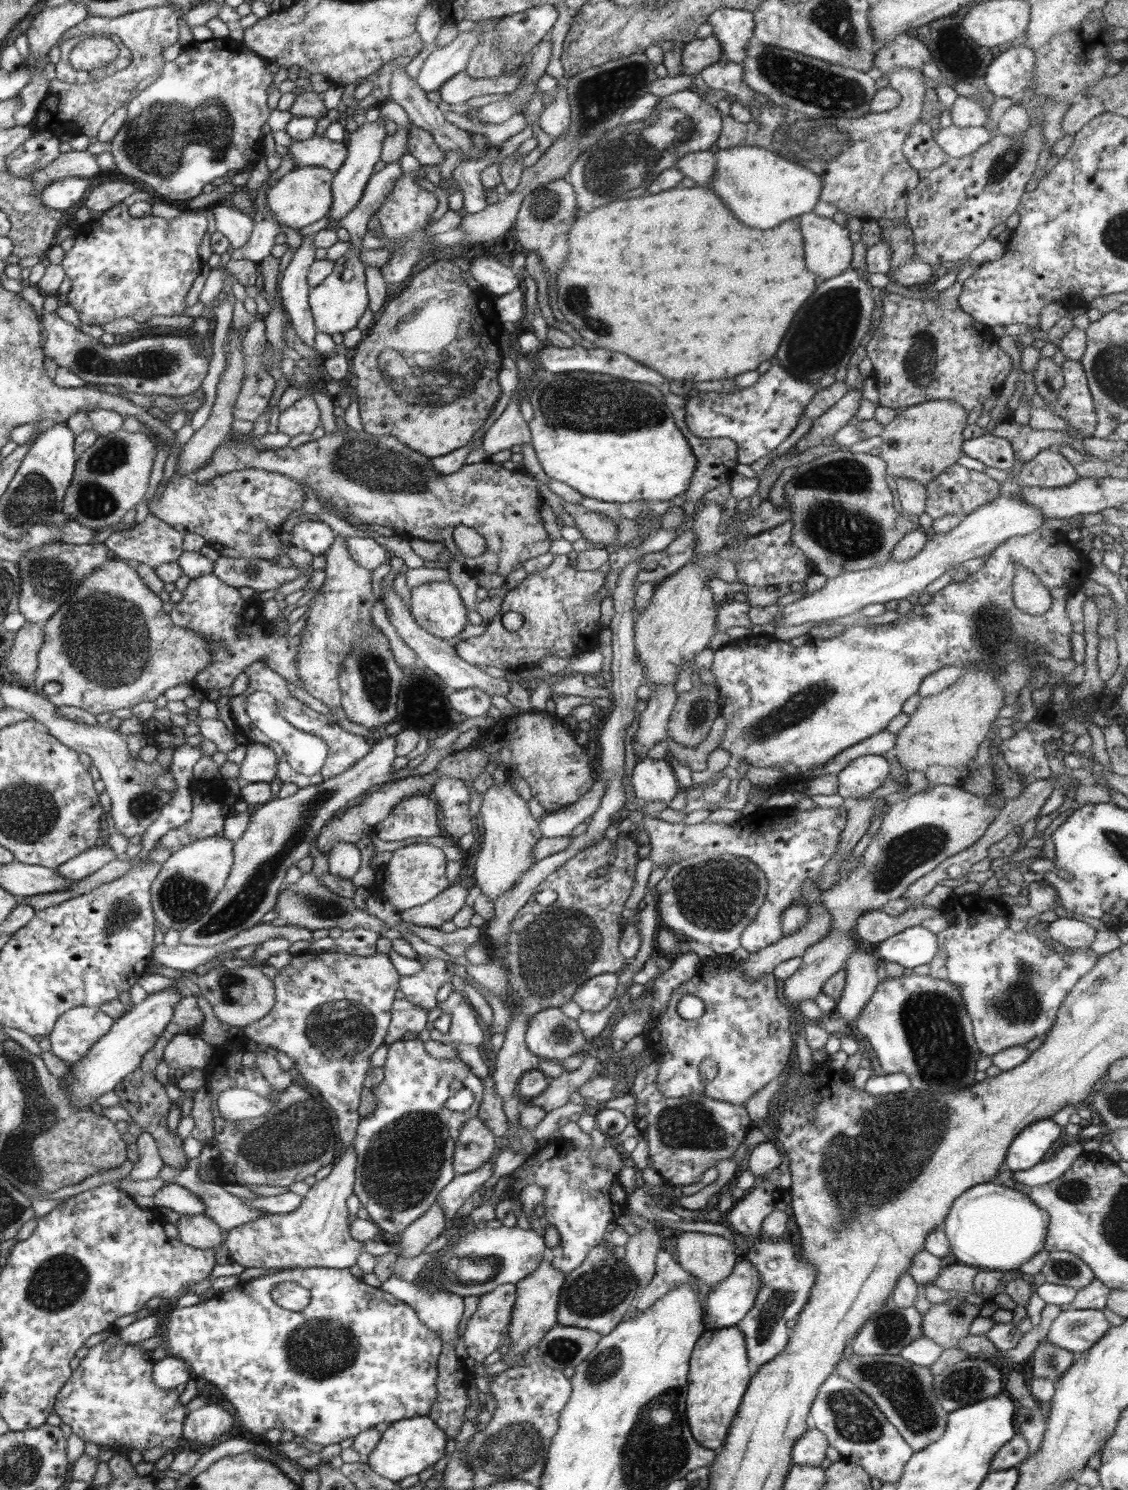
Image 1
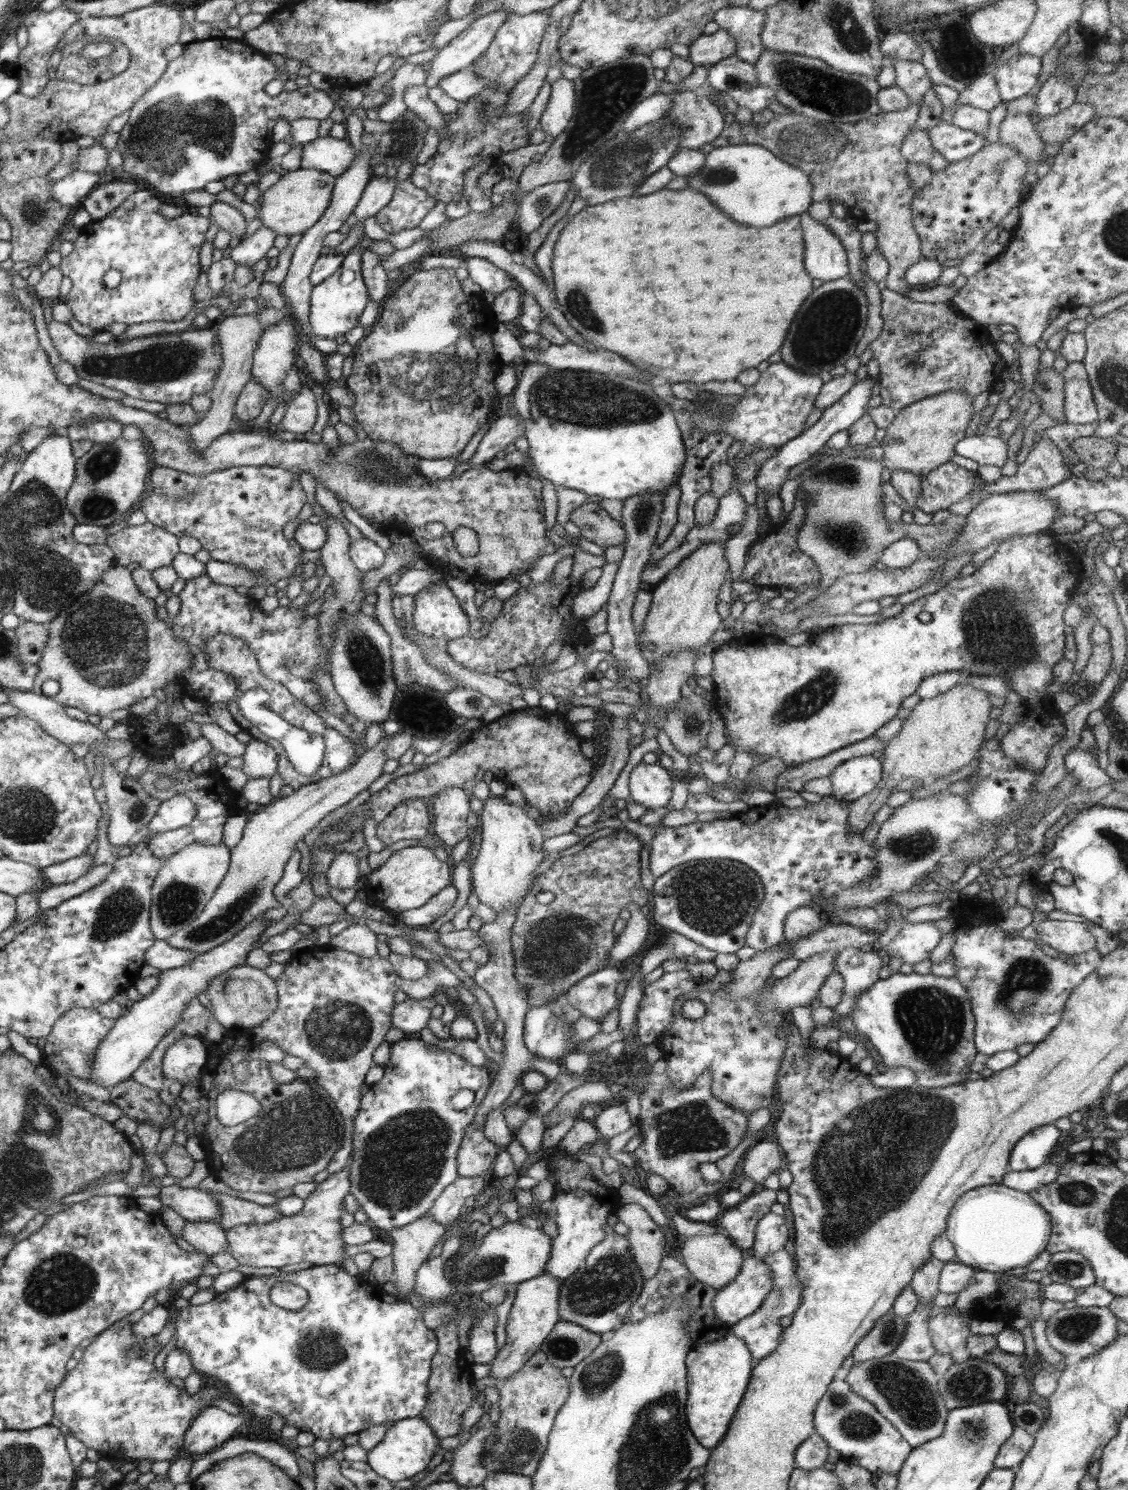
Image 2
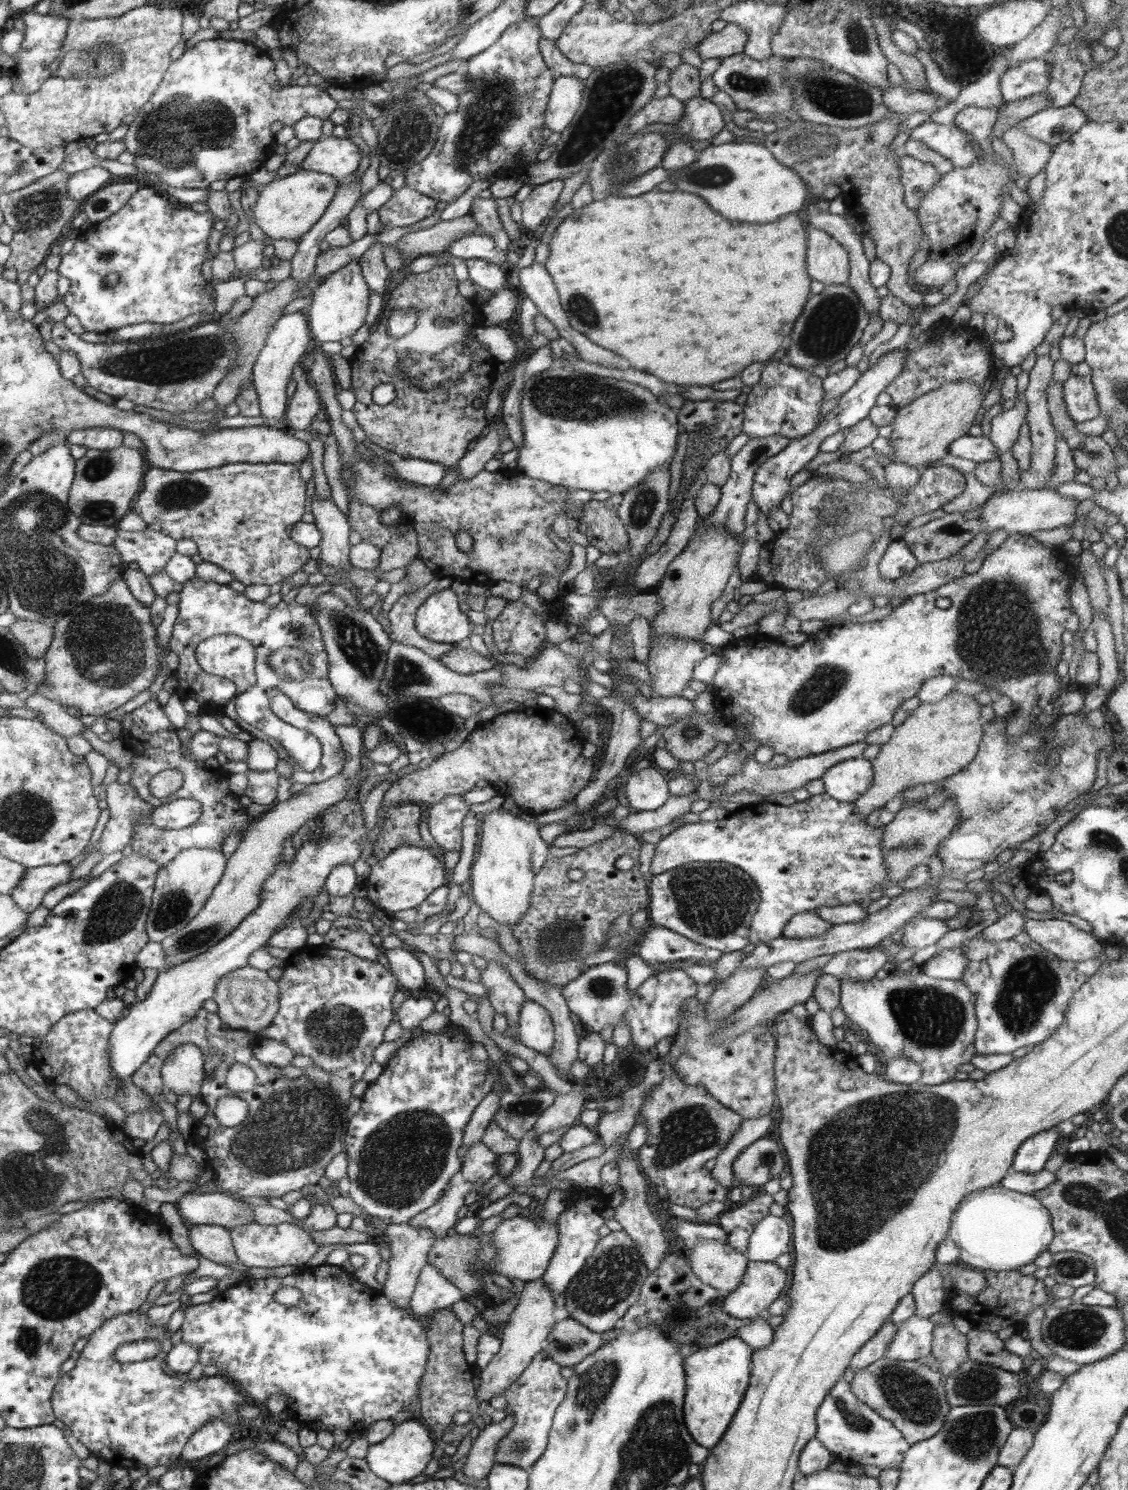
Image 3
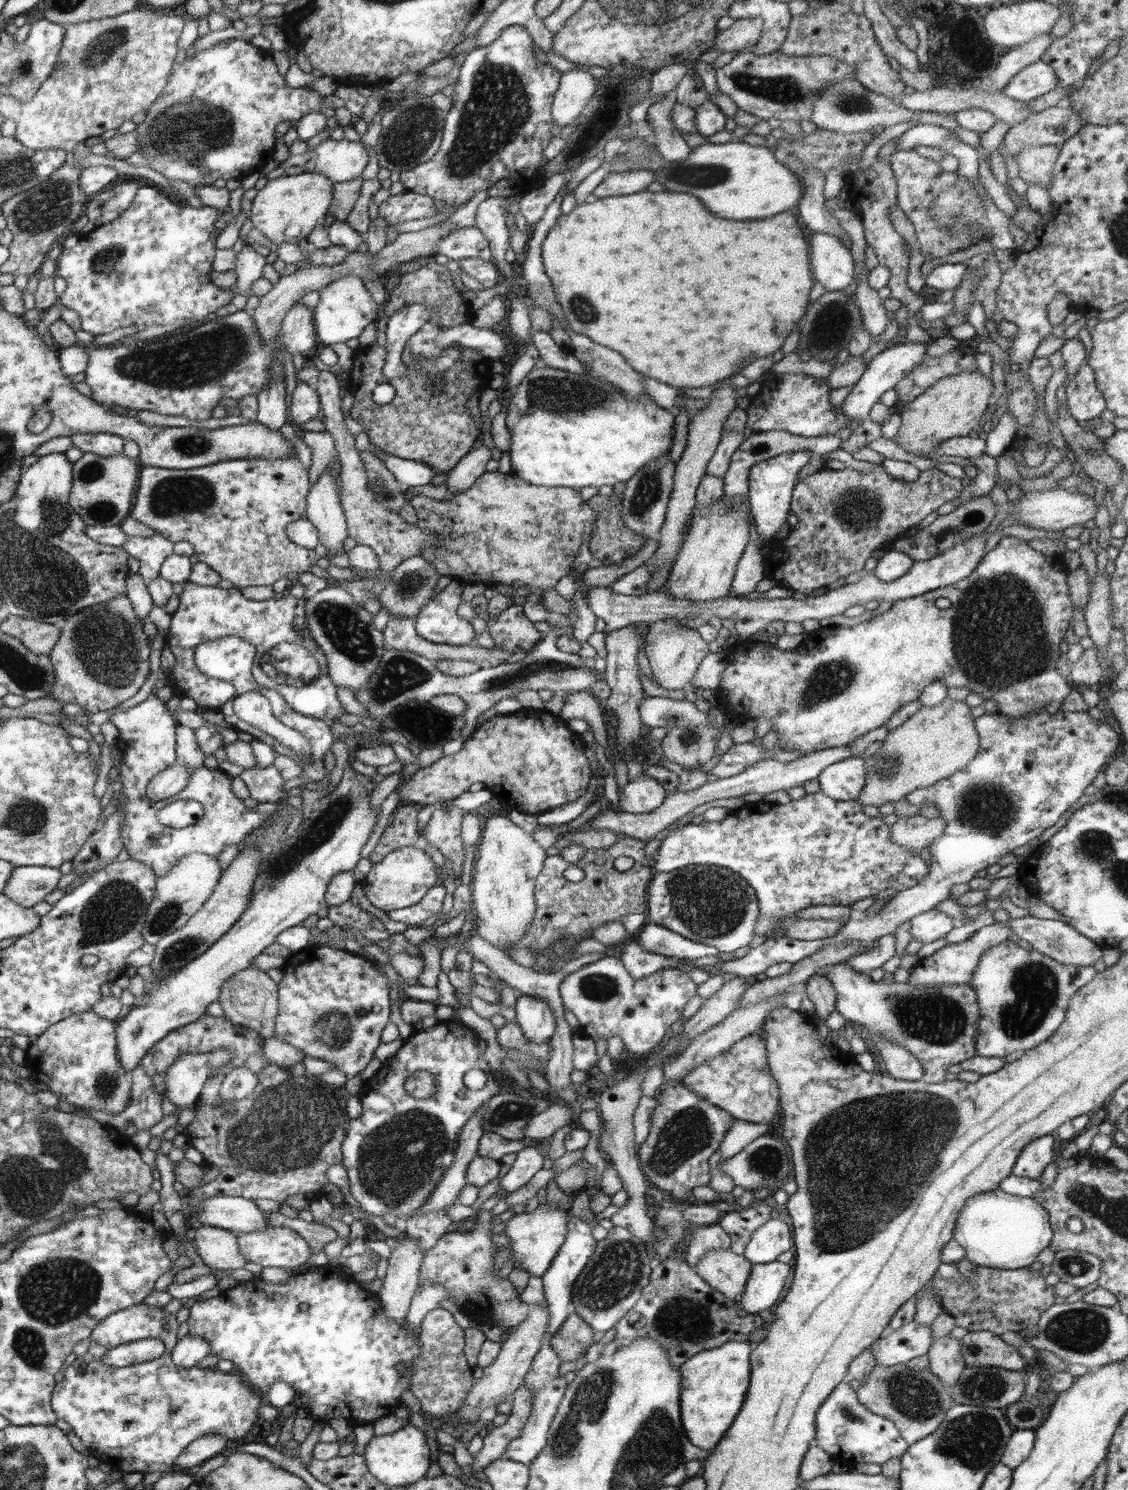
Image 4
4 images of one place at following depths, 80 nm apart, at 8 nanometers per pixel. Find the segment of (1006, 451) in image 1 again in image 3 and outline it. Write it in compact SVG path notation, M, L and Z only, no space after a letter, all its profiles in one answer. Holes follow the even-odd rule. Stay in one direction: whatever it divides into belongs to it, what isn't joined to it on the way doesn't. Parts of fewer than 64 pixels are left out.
M966 435L957 438L950 446L949 453L952 456L968 458L974 462L986 462L987 460L999 460L1002 452L995 447L989 437Z

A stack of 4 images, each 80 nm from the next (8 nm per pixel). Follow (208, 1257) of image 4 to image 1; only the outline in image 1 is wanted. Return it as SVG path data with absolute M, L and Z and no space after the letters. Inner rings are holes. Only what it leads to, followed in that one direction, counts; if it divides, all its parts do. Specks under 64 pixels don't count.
M207 1214L181 1216L176 1224L180 1242L201 1250L215 1251L221 1248L222 1229Z

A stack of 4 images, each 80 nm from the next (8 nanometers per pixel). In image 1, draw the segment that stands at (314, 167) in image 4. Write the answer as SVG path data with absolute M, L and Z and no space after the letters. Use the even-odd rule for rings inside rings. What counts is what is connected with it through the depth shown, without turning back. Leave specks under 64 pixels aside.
M319 135L308 140L292 141L285 153L292 156L296 167L323 166L334 172L342 168L347 160L344 142L334 142Z

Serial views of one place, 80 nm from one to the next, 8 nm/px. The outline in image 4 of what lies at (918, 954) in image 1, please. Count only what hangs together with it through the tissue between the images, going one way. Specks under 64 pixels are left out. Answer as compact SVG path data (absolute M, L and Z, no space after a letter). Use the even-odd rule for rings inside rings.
M936 908L911 918L909 922L913 937L924 944L945 938L946 934L958 924L951 916Z

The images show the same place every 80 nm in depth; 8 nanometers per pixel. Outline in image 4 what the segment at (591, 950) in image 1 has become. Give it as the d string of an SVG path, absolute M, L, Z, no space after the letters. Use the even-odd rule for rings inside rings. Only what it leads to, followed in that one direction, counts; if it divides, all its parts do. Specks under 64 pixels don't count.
M618 835L616 844L608 848L585 849L584 856L574 865L584 871L582 882L568 882L564 870L572 864L562 859L562 855L547 856L543 869L536 877L534 898L536 911L532 924L527 926L520 944L537 952L535 966L542 965L542 973L563 971L569 950L583 938L591 938L595 928L618 921L620 916L647 912L647 889L656 873L652 866L653 859L646 858L646 841ZM628 856L634 860L632 868L623 873L614 867L614 860ZM553 960L554 963L552 963Z

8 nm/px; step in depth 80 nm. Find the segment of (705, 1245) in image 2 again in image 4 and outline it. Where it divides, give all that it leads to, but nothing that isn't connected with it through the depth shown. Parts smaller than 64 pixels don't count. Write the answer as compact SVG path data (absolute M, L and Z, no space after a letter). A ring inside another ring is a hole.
M709 1250L694 1267L696 1274L724 1297L738 1301L744 1293L752 1264L732 1250Z

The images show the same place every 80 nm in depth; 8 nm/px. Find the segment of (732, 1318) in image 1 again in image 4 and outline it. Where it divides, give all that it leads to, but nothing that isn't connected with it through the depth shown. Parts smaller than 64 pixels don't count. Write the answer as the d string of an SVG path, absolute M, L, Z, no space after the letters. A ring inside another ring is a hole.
M784 1262L754 1264L746 1281L742 1297L736 1301L738 1308L748 1314L759 1314L766 1309L772 1310L782 1298L786 1280L792 1268Z

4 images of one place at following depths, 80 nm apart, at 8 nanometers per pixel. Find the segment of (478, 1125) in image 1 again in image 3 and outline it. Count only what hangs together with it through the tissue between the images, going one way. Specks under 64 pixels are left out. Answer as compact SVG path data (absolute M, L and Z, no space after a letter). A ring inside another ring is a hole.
M481 1140L475 1142L461 1156L460 1174L470 1182L476 1182L479 1186L484 1185L494 1174L498 1172L497 1166L498 1154L494 1154Z

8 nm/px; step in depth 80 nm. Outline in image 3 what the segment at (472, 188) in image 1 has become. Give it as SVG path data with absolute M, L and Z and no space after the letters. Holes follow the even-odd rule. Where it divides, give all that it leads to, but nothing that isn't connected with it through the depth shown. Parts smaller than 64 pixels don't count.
M478 195L474 197L471 203L471 216L479 224L479 232L492 238L496 248L504 252L508 251L511 239L500 220L498 205L493 197L489 199L478 197Z

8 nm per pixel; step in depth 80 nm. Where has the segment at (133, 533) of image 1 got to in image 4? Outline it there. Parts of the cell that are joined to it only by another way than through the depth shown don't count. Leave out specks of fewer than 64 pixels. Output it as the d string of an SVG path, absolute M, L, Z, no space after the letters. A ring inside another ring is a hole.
M158 533L150 538L129 536L122 548L128 551L132 558L140 561L138 573L146 583L159 576L162 563L174 553L174 543Z

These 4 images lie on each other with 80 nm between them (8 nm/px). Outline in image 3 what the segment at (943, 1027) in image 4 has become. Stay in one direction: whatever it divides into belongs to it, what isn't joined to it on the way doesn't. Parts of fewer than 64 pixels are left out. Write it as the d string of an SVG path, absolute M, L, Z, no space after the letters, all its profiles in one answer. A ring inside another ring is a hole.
M892 972L883 980L873 979L867 981L857 981L852 979L847 979L846 977L840 977L841 982L841 991L840 991L840 1002L839 1007L844 1011L844 1014L847 1016L848 1023L851 1023L851 1028L858 1029L862 1033L866 1033L870 1038L872 1038L872 1045L878 1047L884 1054L886 1060L897 1057L905 1056L910 1060L917 1062L922 1069L921 1080L920 1082L925 1085L941 1085L945 1082L950 1082L954 1080L954 1074L956 1074L958 1066L960 1064L966 1064L970 1062L973 1056L976 1056L974 1036L977 1028L977 1016L975 1011L975 996L972 994L972 991L968 988L968 985L964 981L956 980L944 980L930 978L925 974L918 973L914 976L909 976L907 974L904 977L898 977Z

